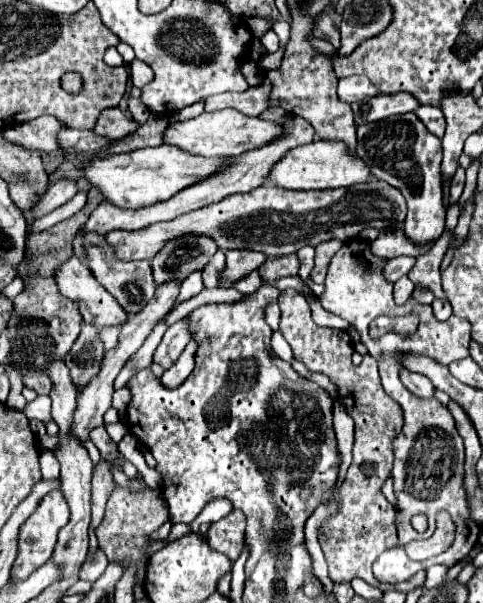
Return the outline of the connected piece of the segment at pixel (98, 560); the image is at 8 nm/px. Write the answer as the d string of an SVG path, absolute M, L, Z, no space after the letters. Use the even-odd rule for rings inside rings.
M98 549L94 557L86 557L86 561L84 561L82 569L80 569L80 579L82 581L90 581L90 583L96 581L104 573L106 565L108 565L108 559L106 559L104 551Z

